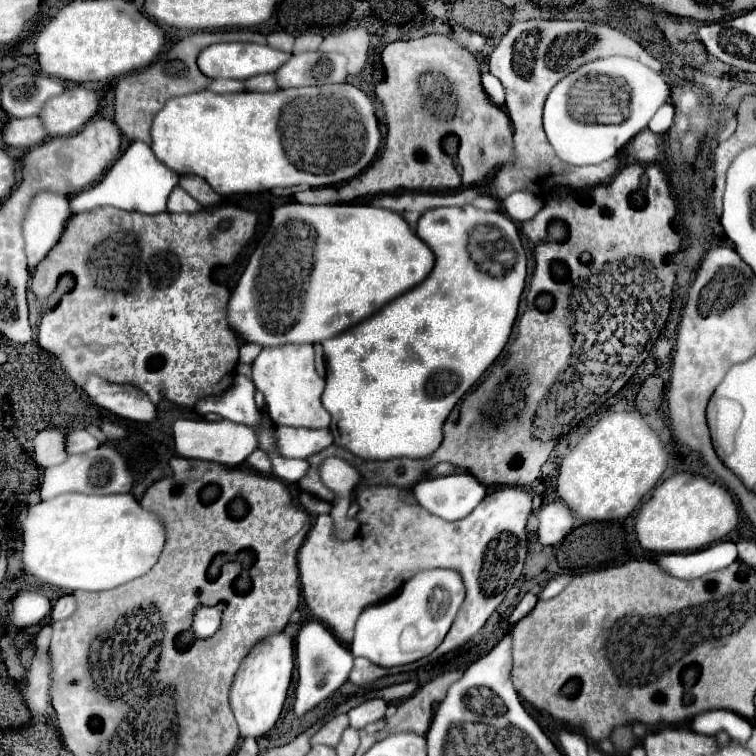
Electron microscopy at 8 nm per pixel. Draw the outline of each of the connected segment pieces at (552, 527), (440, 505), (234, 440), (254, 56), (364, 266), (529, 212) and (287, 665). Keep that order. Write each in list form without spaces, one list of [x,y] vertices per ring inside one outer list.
[[[553,501],[539,511],[537,541],[545,547],[559,545],[565,535],[575,527],[575,517],[563,501]]]
[[[473,475],[427,479],[413,487],[413,495],[427,511],[448,521],[470,514],[479,501],[487,495],[487,487],[479,485]]]
[[[175,419],[171,423],[175,437],[175,451],[181,457],[215,461],[227,467],[239,467],[247,461],[247,457],[259,447],[257,427],[243,427],[239,423],[231,423],[227,419],[221,421],[205,421],[205,419]]]
[[[219,43],[205,47],[197,65],[209,79],[249,79],[259,73],[275,73],[291,55],[257,43]]]
[[[287,203],[281,207],[275,207],[271,213],[271,227],[265,233],[265,237],[259,241],[257,251],[251,253],[249,263],[245,267],[245,271],[241,273],[229,303],[227,303],[227,325],[229,329],[239,335],[245,343],[253,343],[259,347],[281,347],[287,343],[321,343],[325,339],[331,339],[343,331],[347,331],[349,327],[361,323],[361,319],[371,317],[375,311],[379,311],[385,303],[389,303],[391,299],[403,295],[405,291],[409,291],[411,287],[419,285],[431,271],[435,263],[435,255],[431,253],[431,249],[409,229],[409,225],[405,223],[405,219],[389,209],[379,209],[379,207],[371,207],[371,205],[301,205],[301,203]]]
[[[517,191],[503,201],[503,209],[513,221],[529,221],[541,211],[541,207],[543,201],[525,191]]]
[[[283,631],[261,639],[241,661],[229,691],[229,701],[243,739],[263,737],[277,723],[287,697],[291,675],[293,675],[293,639]]]

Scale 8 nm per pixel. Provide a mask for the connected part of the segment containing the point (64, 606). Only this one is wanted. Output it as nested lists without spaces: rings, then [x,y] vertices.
[[[65,595],[61,597],[55,605],[53,605],[53,611],[51,611],[51,619],[53,621],[61,621],[61,619],[67,619],[75,613],[77,609],[77,601],[73,595]]]

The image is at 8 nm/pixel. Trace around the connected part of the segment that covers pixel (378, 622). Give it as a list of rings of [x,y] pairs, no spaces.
[[[447,569],[421,571],[403,585],[397,597],[371,605],[359,615],[351,653],[355,657],[367,657],[379,667],[397,667],[419,661],[441,645],[463,599],[465,587],[459,573]]]

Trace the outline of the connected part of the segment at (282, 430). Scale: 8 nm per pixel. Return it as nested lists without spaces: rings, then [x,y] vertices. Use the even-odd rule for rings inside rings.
[[[275,427],[275,449],[289,459],[307,459],[333,443],[329,429]]]

